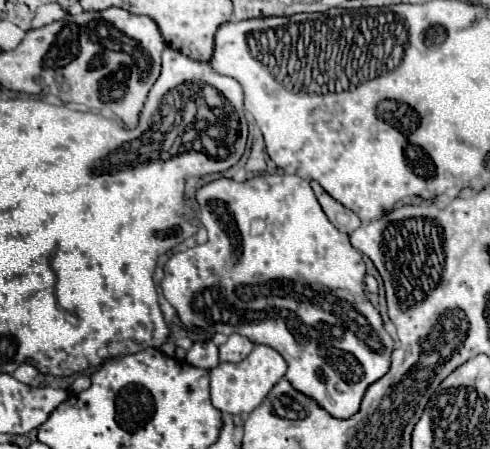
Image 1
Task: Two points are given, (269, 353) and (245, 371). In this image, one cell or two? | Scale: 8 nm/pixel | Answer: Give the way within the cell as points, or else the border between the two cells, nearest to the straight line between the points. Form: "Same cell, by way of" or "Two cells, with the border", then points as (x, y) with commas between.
Same cell, by way of (261, 368)

